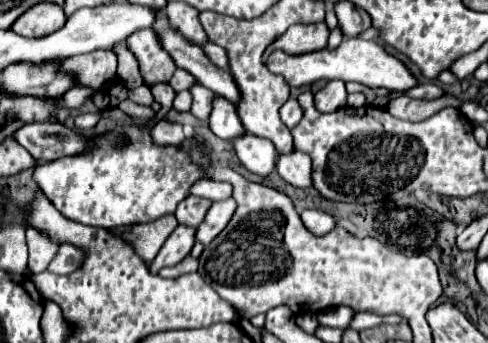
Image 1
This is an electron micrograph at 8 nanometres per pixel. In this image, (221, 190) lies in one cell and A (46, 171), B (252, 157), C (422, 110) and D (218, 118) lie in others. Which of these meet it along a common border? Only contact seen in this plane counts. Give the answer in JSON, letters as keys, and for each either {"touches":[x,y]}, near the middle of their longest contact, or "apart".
{"A":{"touches":[195,181]},"B":"apart","C":"apart","D":"apart"}

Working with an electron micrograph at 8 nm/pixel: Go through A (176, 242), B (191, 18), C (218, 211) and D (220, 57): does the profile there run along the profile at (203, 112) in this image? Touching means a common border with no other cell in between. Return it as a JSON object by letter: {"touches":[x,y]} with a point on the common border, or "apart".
{"A":"apart","B":"apart","C":"apart","D":"apart"}

